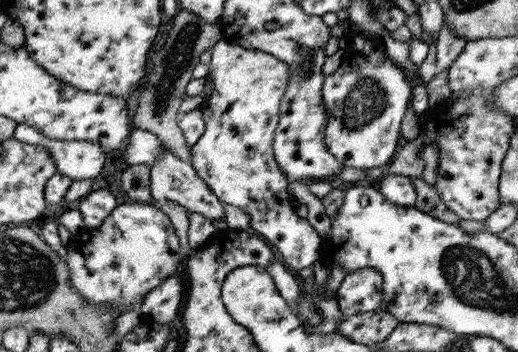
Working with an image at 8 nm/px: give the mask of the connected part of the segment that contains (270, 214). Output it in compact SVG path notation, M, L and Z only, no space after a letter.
M223 39L219 40L210 52L212 58L208 66L208 76L212 79L213 90L199 107L205 121L205 133L190 148L191 166L223 204L239 207L245 213L249 213L250 226L269 244L277 247L287 267L291 267L296 272L305 267L312 267L321 257L321 237L307 218L301 218L295 213L295 207L291 205L291 197L287 191L287 174L283 173L273 155L273 135L281 120L282 99L290 83L290 69L287 62L263 50L245 49Z

